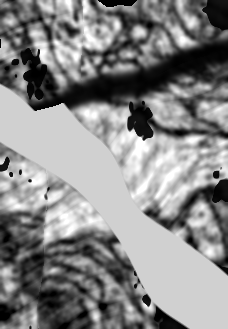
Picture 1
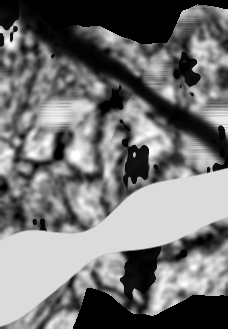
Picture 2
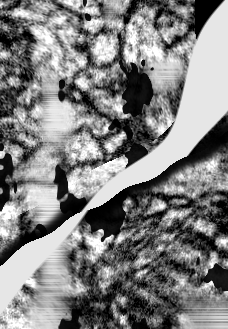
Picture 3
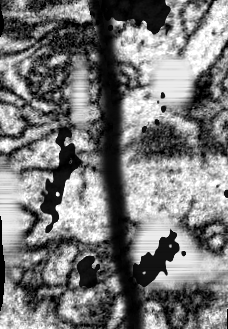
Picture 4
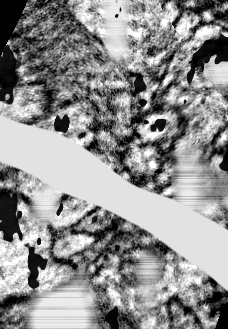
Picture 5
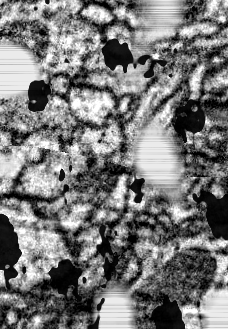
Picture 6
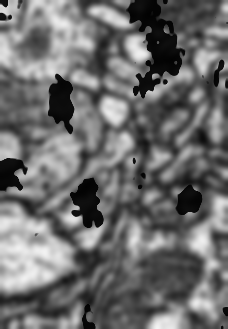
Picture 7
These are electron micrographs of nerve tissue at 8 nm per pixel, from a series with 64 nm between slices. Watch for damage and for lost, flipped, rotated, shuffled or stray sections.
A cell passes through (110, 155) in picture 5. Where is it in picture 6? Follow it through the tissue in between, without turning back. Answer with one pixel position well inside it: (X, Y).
(71, 219)

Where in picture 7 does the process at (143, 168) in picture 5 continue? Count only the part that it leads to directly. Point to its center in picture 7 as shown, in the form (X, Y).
(116, 146)

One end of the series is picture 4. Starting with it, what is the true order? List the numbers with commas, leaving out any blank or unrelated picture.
4, 1, 3, 2, 6, 7, 5

